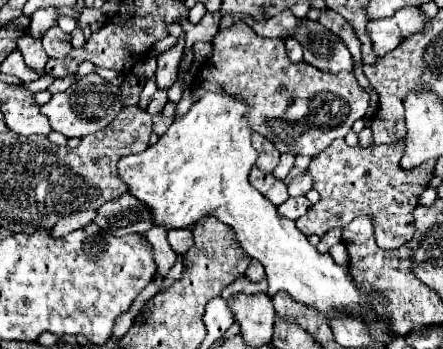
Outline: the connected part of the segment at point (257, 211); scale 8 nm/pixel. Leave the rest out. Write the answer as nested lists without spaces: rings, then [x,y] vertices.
[[[206,92],[184,118],[172,122],[168,132],[150,148],[146,148],[142,154],[124,156],[118,162],[118,176],[128,186],[128,194],[144,202],[152,214],[154,226],[164,226],[168,230],[172,228],[190,228],[200,220],[202,216],[214,216],[226,226],[232,228],[234,240],[246,252],[246,256],[258,260],[266,270],[268,280],[268,296],[274,296],[276,292],[284,290],[288,292],[298,304],[316,308],[322,312],[328,320],[334,312],[350,312],[358,318],[362,318],[364,324],[380,324],[388,332],[388,324],[382,316],[372,312],[370,318],[364,318],[360,312],[360,304],[372,306],[370,300],[364,296],[360,288],[356,288],[350,272],[346,266],[338,266],[330,254],[320,254],[302,232],[294,226],[292,220],[286,220],[284,216],[278,216],[278,210],[270,200],[266,200],[260,192],[248,184],[248,174],[256,162],[256,150],[252,148],[252,132],[248,126],[248,120],[244,120],[246,104],[240,100],[228,96],[228,94],[214,94]]]

